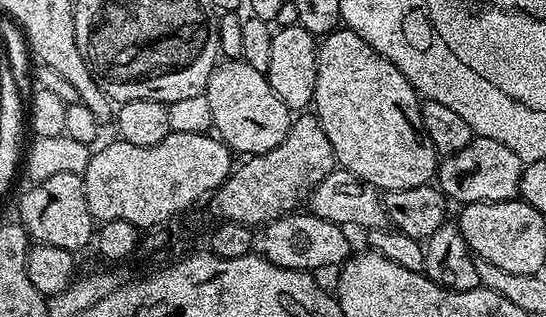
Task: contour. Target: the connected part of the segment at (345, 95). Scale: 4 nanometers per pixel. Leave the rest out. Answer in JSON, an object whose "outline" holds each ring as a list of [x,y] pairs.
{"outline":[[[335,29],[318,42],[317,48],[319,58],[313,112],[321,123],[321,131],[325,131],[329,143],[333,143],[338,168],[348,169],[380,191],[428,184],[437,173],[437,154],[425,131],[425,123],[421,123],[421,98],[409,79],[405,79],[389,59],[373,51],[373,47],[352,29]]]}

